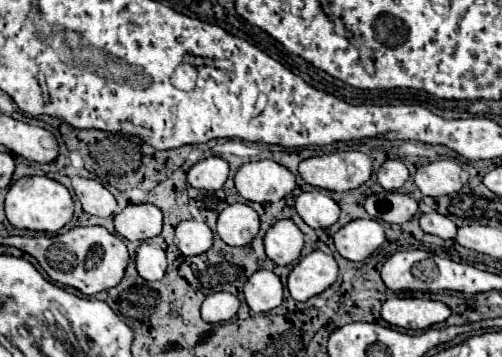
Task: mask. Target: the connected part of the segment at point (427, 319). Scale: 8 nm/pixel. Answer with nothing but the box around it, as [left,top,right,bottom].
[381,299,451,329]

